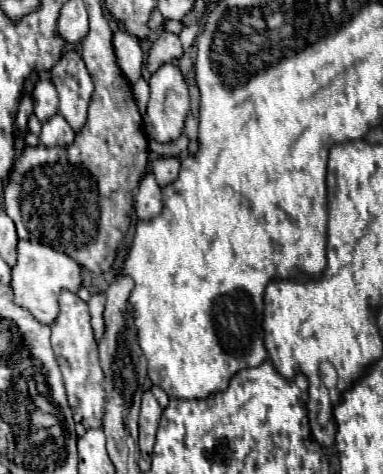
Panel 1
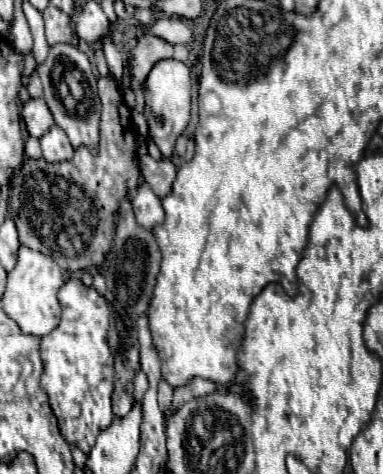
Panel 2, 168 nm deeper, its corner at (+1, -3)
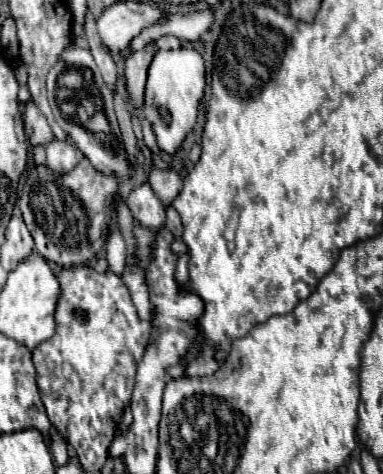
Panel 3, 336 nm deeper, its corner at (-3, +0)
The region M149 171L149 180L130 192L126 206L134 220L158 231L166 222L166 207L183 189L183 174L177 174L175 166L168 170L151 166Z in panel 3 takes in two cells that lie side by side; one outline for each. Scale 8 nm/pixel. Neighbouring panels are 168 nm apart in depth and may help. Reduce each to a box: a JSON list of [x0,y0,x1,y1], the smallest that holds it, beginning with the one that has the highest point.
[[148,166,183,207],[126,181,166,231]]

